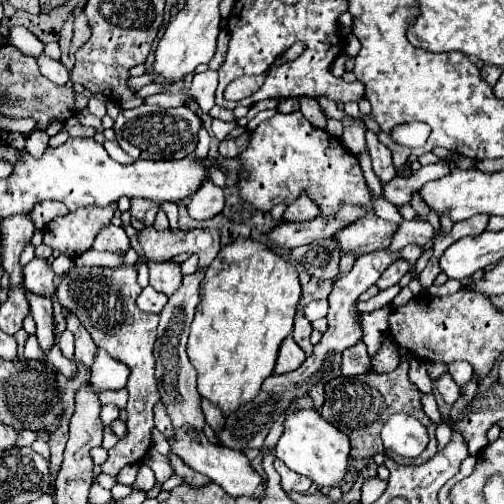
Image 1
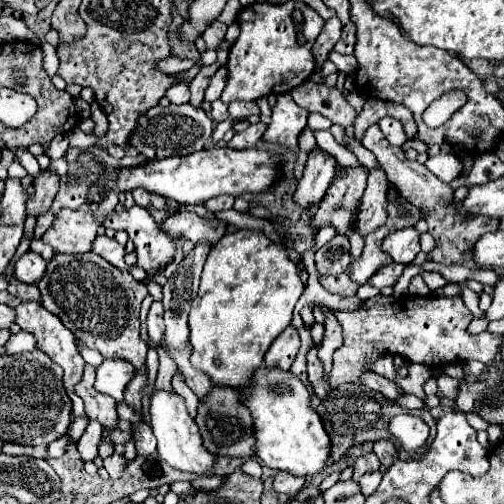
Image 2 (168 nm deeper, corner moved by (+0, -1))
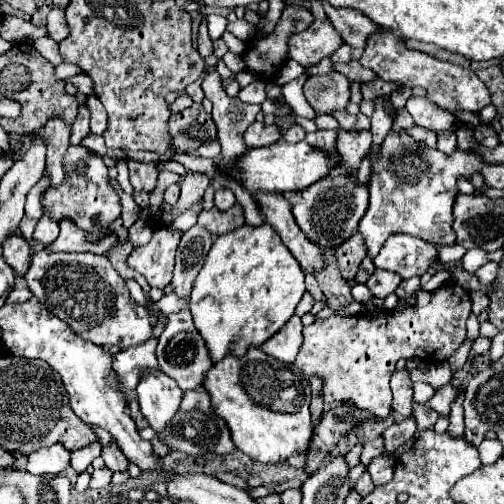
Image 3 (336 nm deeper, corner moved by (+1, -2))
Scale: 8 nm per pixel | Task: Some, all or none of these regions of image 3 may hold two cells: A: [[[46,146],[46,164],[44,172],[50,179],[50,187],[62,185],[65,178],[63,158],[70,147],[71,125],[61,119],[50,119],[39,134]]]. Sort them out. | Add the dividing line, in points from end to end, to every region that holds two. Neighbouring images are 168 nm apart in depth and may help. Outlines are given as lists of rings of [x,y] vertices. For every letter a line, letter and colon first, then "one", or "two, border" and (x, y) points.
A: one

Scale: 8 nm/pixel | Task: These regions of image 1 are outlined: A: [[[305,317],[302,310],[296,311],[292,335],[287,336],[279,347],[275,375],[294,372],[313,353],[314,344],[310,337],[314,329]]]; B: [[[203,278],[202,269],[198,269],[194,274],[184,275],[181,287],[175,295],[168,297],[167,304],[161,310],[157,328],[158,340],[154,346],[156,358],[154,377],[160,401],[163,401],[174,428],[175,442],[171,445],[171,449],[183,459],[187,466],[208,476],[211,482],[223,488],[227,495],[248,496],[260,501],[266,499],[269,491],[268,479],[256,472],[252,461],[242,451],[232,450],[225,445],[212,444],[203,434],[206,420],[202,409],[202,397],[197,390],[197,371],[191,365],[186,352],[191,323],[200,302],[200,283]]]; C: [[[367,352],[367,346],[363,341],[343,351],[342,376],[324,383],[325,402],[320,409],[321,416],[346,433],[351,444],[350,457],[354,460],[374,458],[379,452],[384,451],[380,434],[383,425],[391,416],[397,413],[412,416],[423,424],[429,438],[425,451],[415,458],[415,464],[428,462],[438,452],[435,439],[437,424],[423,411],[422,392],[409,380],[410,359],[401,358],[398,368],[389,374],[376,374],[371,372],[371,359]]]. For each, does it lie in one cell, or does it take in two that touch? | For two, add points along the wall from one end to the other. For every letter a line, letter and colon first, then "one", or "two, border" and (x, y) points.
A: two, border (292, 335), (294, 341), (308, 356)
B: two, border (174, 431), (182, 426), (187, 426), (195, 432), (202, 433)
C: two, border (370, 371), (356, 375), (342, 376)

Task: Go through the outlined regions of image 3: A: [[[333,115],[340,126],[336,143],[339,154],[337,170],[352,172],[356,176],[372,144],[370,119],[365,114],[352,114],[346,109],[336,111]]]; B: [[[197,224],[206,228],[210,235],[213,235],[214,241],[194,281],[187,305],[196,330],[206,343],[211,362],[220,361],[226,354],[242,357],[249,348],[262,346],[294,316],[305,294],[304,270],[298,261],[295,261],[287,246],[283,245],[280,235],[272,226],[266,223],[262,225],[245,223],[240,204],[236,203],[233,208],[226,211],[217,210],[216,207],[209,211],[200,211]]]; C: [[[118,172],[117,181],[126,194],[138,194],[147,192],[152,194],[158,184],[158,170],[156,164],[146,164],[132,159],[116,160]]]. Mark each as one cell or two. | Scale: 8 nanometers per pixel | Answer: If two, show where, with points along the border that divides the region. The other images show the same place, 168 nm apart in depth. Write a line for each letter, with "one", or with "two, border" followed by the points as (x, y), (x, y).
A: two, border (340, 129), (343, 128), (351, 132), (369, 131)
B: two, border (245, 223), (229, 231), (214, 238)
C: two, border (127, 161), (128, 179), (133, 193)

